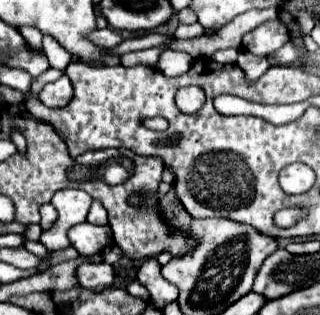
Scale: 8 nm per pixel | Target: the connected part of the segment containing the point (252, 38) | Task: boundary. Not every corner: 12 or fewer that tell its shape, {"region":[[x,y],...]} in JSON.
{"region":[[276,20],[259,26],[242,39],[242,47],[268,57],[290,40]]}

